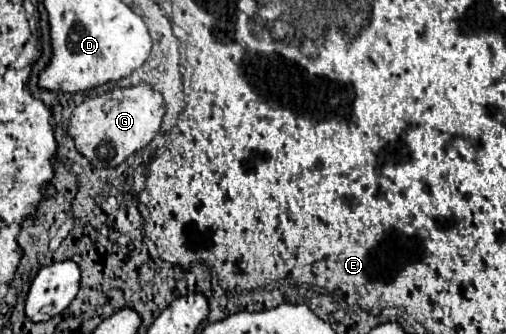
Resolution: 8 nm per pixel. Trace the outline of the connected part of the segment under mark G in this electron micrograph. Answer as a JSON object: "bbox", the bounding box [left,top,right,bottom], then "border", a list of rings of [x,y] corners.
{"bbox":[69,83,165,167],"border":[[[149,83],[131,87],[117,87],[103,95],[89,95],[73,109],[69,121],[69,135],[77,149],[93,167],[117,167],[129,155],[143,149],[161,129],[165,115],[163,95],[153,91]]]}

